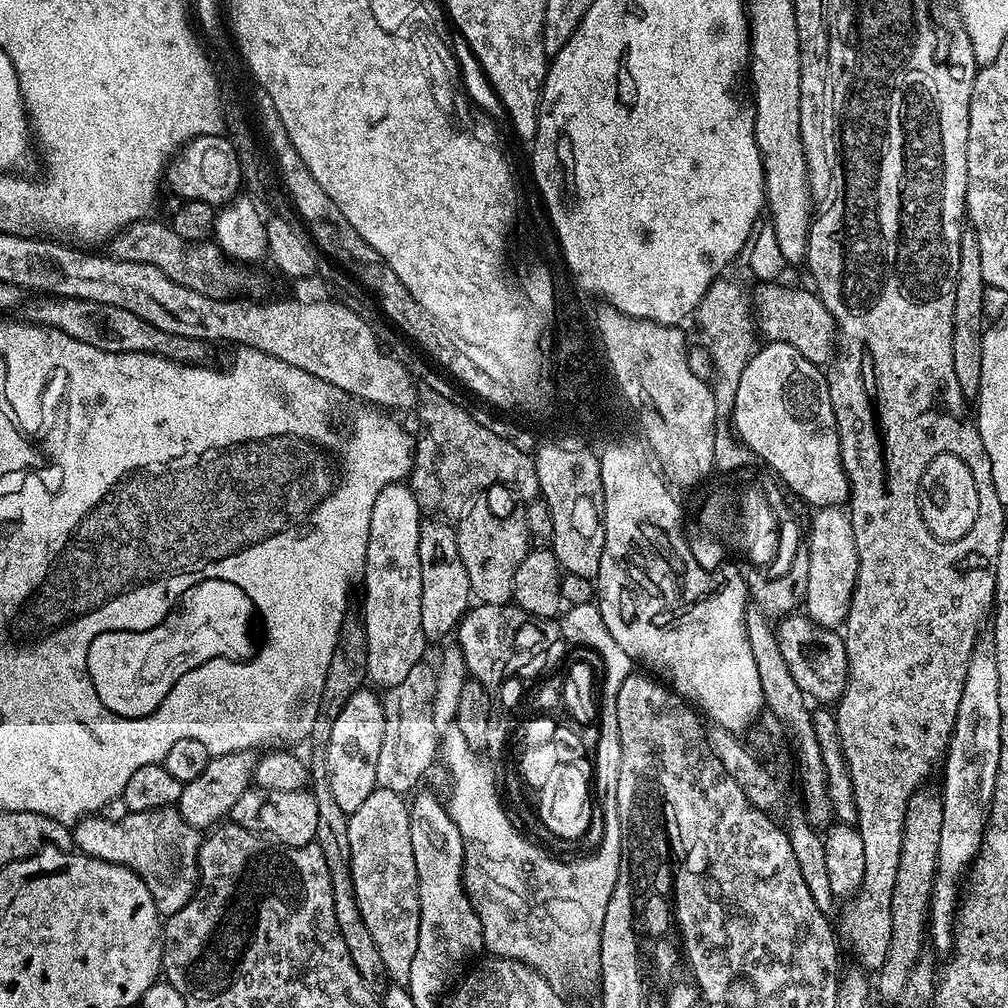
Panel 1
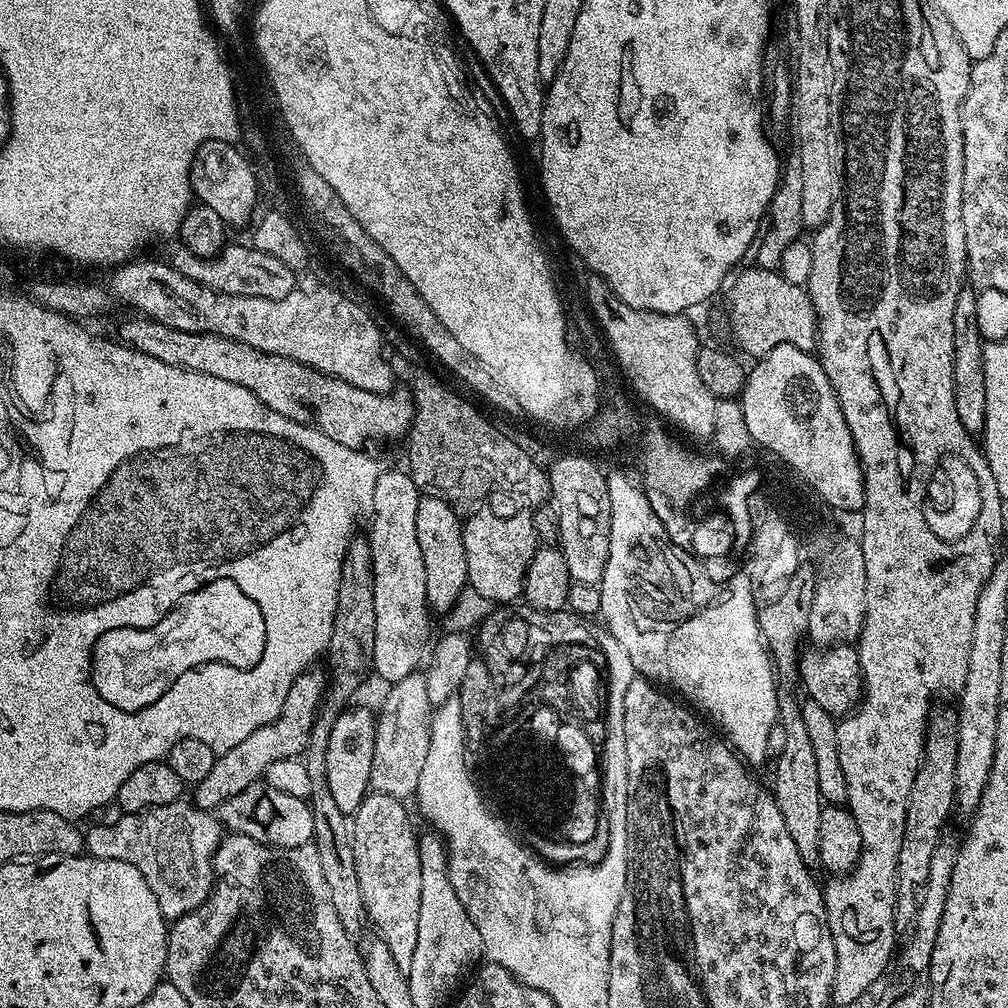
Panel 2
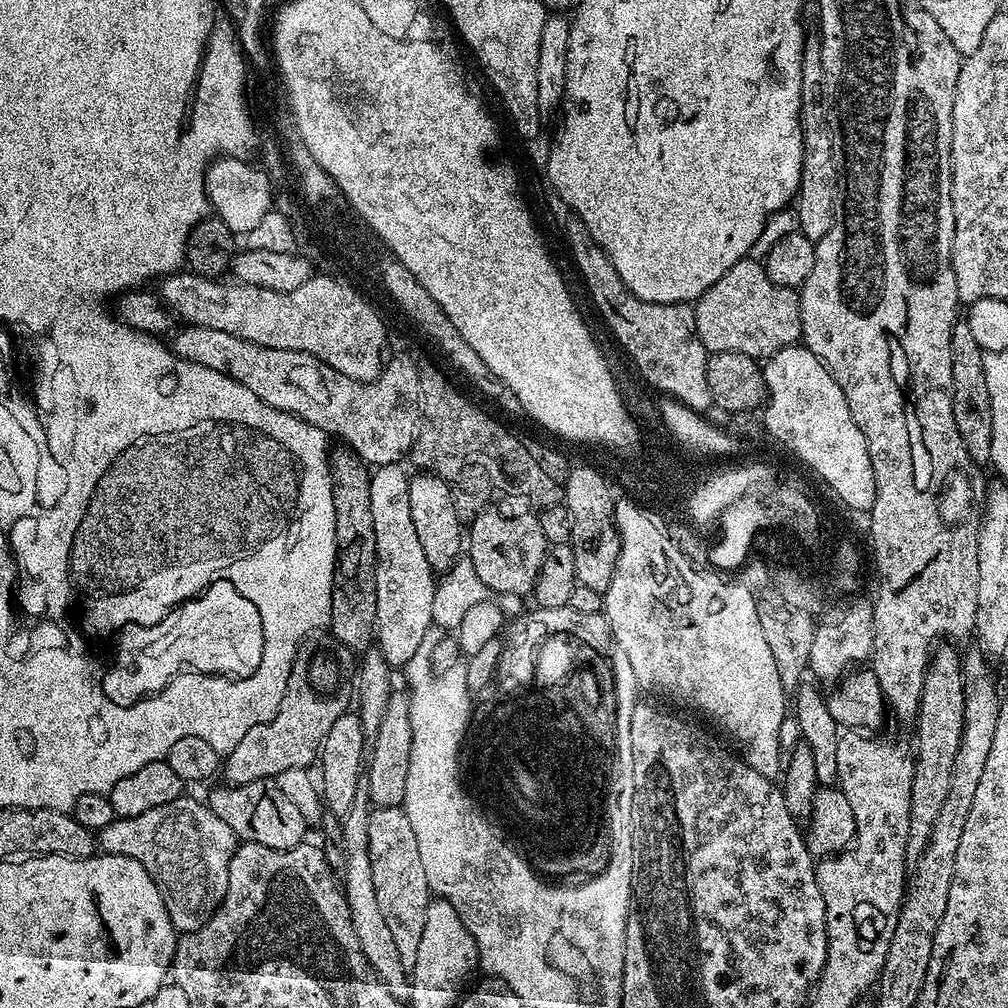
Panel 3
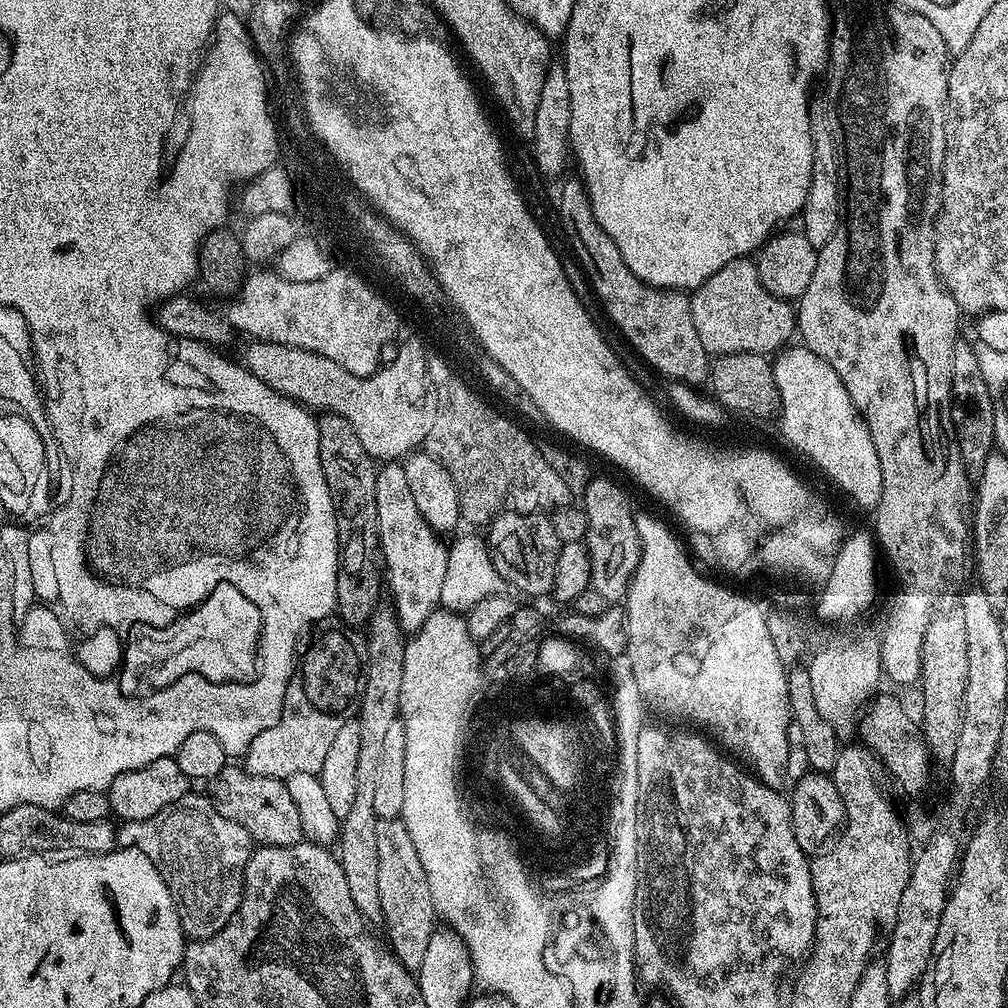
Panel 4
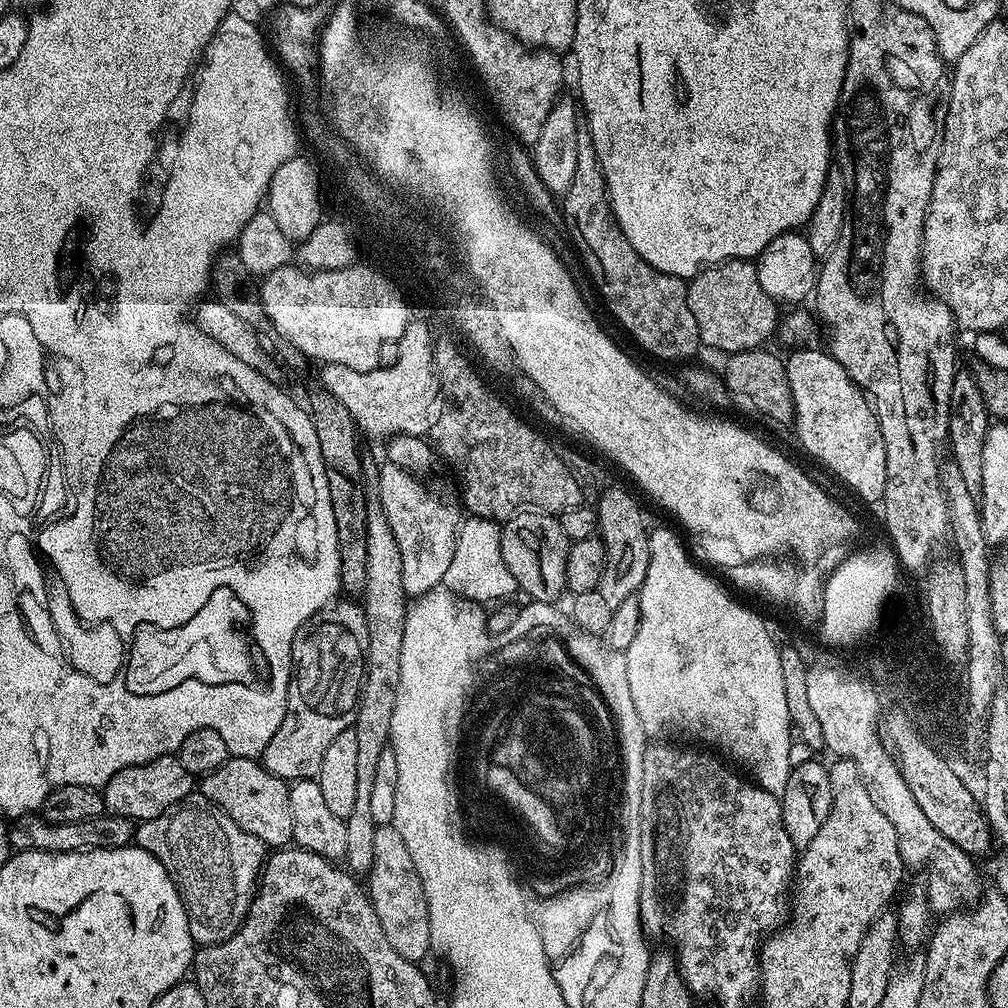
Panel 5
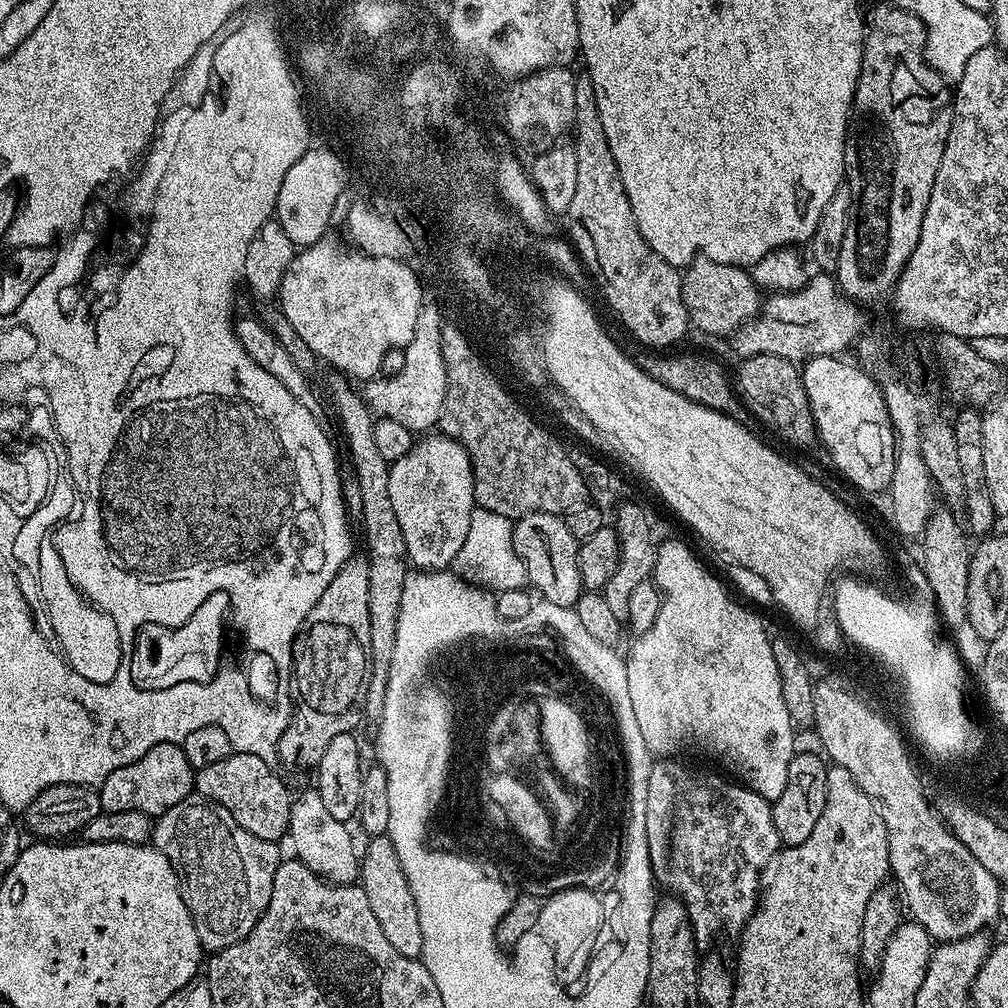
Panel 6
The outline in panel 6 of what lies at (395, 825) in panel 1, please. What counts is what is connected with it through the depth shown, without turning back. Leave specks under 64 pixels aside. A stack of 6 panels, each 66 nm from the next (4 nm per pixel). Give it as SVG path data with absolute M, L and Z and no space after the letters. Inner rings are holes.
M385 834L374 836L367 841L368 845L363 845L362 855L360 856L360 875L358 883L361 888L366 890L366 898L370 898L370 910L374 910L374 918L378 918L378 926L382 926L382 934L386 934L390 946L398 950L398 954L406 954L406 958L422 957L422 922L418 922L418 906L414 902L414 894L410 890L410 882L402 870L402 862L394 850L394 842Z

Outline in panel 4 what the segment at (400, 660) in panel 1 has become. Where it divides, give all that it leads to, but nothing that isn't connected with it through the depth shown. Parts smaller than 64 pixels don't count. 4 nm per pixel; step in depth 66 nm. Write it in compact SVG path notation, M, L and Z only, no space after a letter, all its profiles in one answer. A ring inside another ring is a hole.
M384 462L379 465L374 498L378 502L379 555L382 557L383 571L388 571L386 592L392 595L390 607L396 614L401 633L413 634L419 631L427 616L435 612L440 604L448 548L424 521L422 514L418 514L418 506L414 506L414 498L410 498L410 490L404 481L403 463Z

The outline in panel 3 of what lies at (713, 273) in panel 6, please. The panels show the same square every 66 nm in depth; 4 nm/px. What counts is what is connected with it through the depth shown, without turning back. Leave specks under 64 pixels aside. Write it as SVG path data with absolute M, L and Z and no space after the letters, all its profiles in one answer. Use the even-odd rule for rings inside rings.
M752 259L734 262L734 266L695 301L698 338L709 353L737 352L767 358L778 350L793 347L801 339L799 291L776 285L767 276L765 265L759 259Z

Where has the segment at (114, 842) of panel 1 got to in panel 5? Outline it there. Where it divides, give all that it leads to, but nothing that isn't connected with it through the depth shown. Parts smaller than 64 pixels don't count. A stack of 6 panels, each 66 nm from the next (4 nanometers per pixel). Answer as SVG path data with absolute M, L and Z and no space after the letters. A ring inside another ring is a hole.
M193 794L189 796L187 800L179 800L170 810L158 814L158 818L139 821L134 828L134 844L135 847L145 848L147 852L154 854L154 858L158 858L158 862L162 862L162 866L166 866L166 870L170 874L170 878L174 882L174 886L182 898L182 906L186 910L186 918L190 922L190 934L192 935L193 945L221 944L223 940L233 936L242 926L242 922L246 918L246 914L252 905L252 898L258 891L258 881L266 859L266 846L258 838L254 838L254 834L242 830L242 826L238 826L234 822L234 818L230 818L226 815L221 808L215 808L204 796Z

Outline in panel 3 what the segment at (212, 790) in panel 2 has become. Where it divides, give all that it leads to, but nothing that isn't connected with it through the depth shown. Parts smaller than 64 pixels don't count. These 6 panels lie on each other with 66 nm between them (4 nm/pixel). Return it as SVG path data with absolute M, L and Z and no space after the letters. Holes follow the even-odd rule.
M332 646L329 652L316 652L313 656L297 655L292 664L292 673L286 686L286 694L280 703L278 714L265 724L254 726L254 730L248 731L242 742L234 746L232 752L227 753L222 764L222 776L225 776L229 785L245 784L265 778L275 778L282 774L282 770L298 770L308 768L317 763L320 747L324 744L326 734L330 734L330 726L338 722L345 712L349 711L351 702L354 700L354 653L350 648Z

